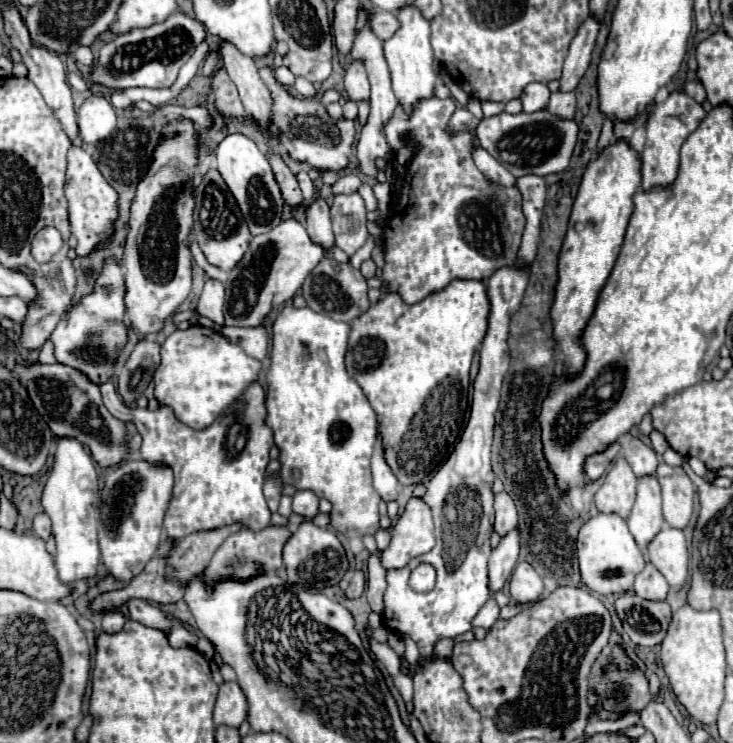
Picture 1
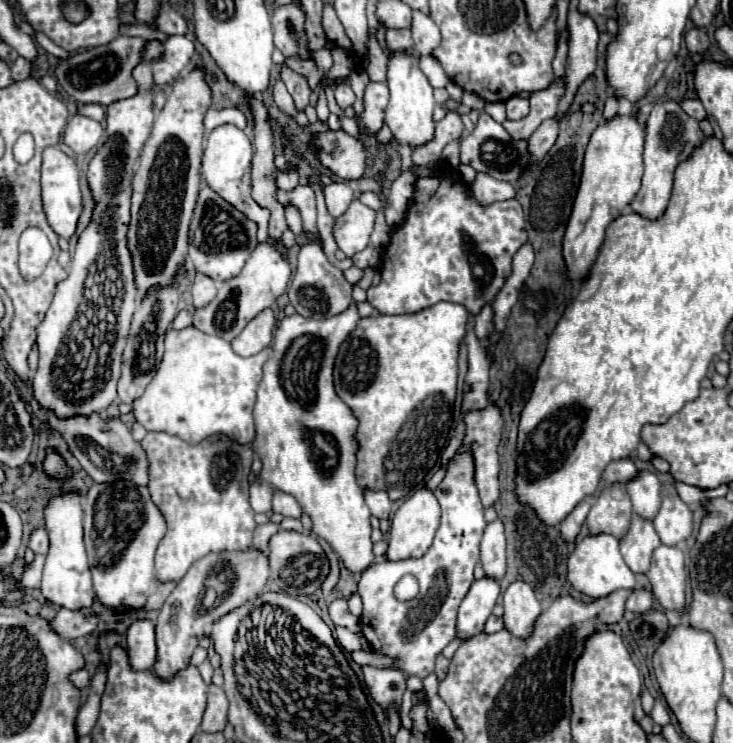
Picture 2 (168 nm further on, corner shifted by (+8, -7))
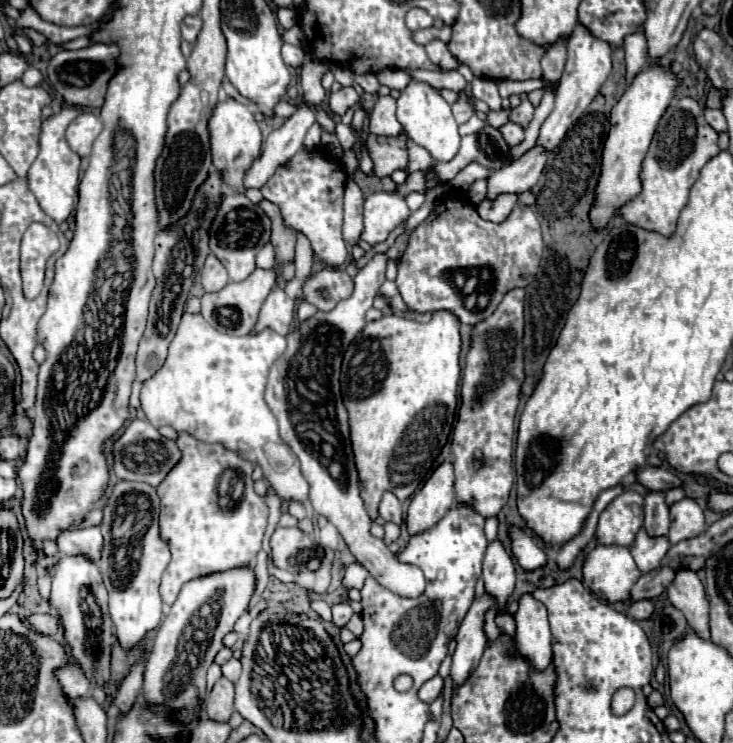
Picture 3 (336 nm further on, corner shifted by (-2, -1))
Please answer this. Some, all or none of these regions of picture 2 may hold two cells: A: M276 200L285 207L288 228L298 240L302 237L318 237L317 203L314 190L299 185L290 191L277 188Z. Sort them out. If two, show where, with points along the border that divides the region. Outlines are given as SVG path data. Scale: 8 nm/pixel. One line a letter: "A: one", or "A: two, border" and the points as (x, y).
A: two, border (285, 208), (290, 205), (299, 212), (304, 236)

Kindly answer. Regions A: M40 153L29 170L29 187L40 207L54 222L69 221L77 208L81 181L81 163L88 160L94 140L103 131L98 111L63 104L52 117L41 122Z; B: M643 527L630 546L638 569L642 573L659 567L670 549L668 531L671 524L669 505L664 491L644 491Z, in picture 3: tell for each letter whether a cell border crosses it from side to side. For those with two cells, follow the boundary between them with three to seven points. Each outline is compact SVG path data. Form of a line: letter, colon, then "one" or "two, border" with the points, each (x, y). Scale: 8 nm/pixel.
A: two, border (86, 109), (64, 131), (65, 141), (82, 160)
B: two, border (643, 525), (649, 534), (664, 534), (666, 536)

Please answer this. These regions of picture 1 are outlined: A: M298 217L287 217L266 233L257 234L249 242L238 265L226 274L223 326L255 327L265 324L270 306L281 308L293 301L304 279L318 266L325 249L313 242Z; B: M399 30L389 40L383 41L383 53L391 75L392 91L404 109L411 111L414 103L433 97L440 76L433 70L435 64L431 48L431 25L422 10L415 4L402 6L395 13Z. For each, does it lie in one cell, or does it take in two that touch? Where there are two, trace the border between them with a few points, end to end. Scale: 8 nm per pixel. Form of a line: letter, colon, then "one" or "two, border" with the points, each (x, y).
A: one
B: one

